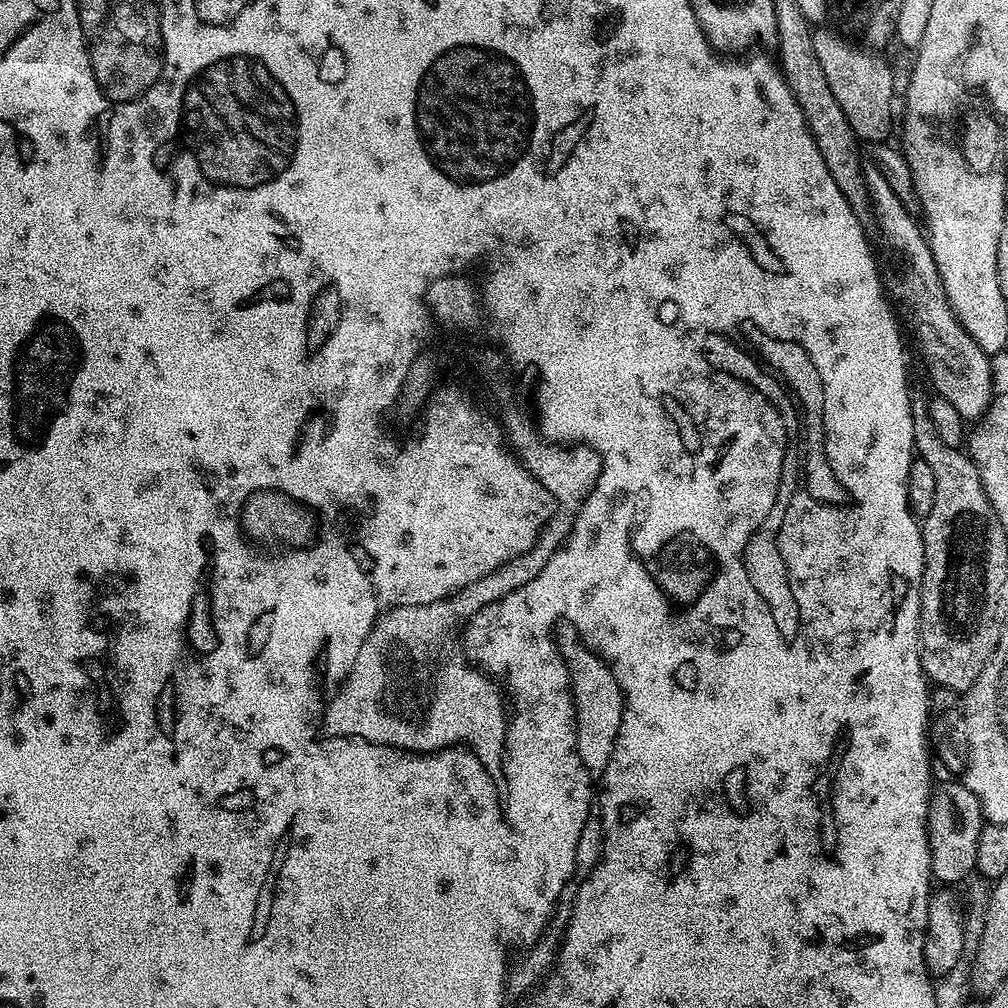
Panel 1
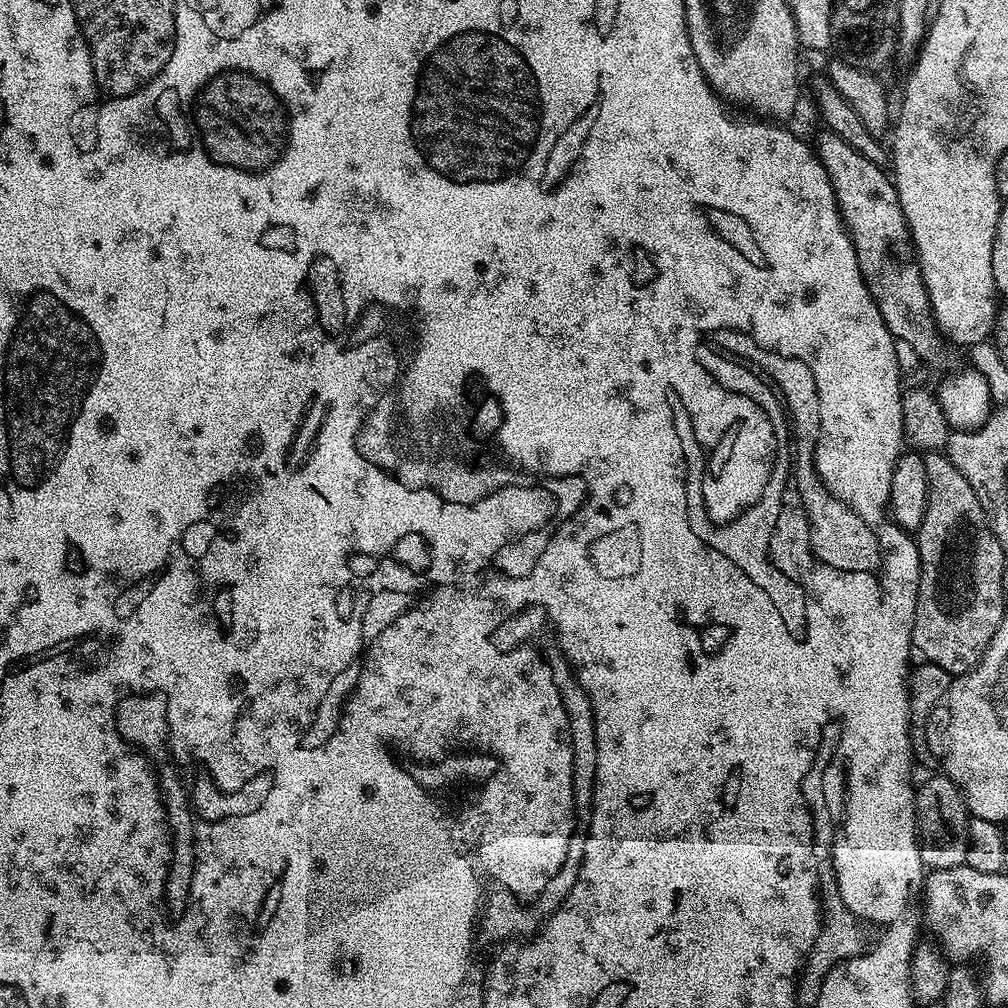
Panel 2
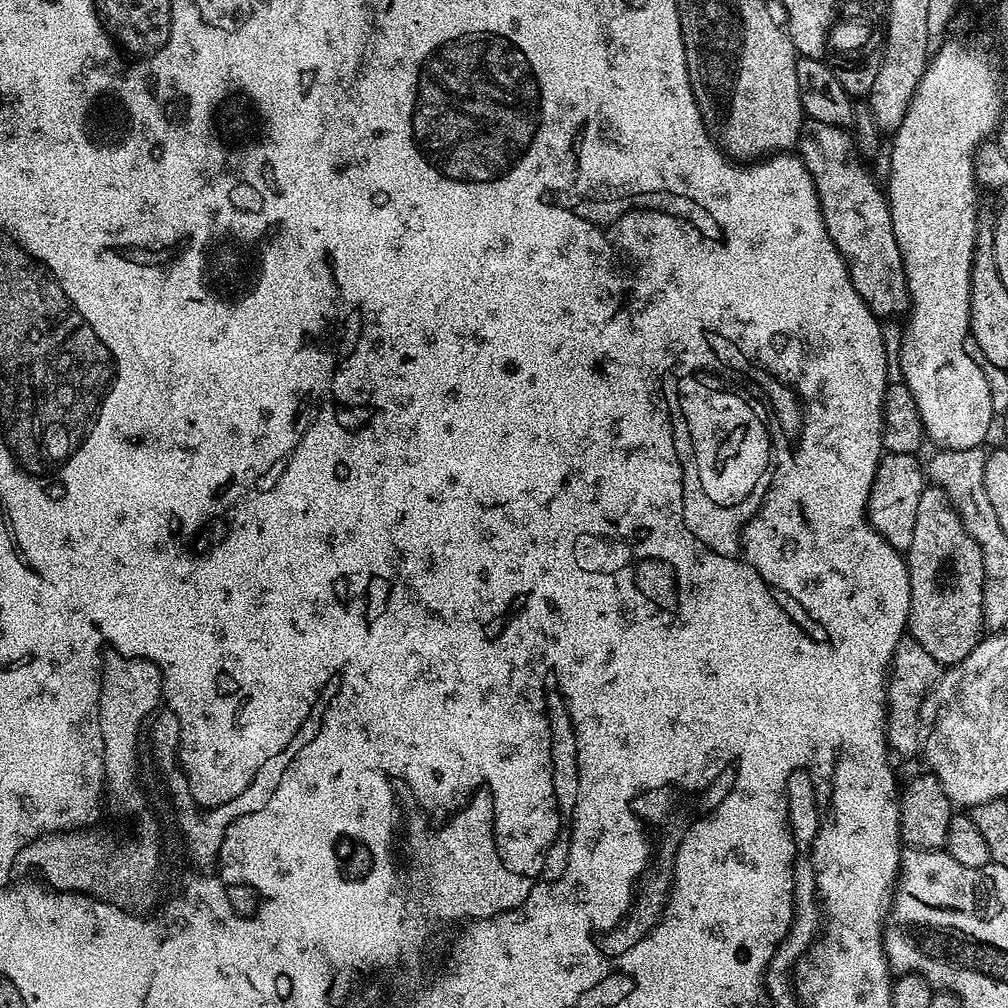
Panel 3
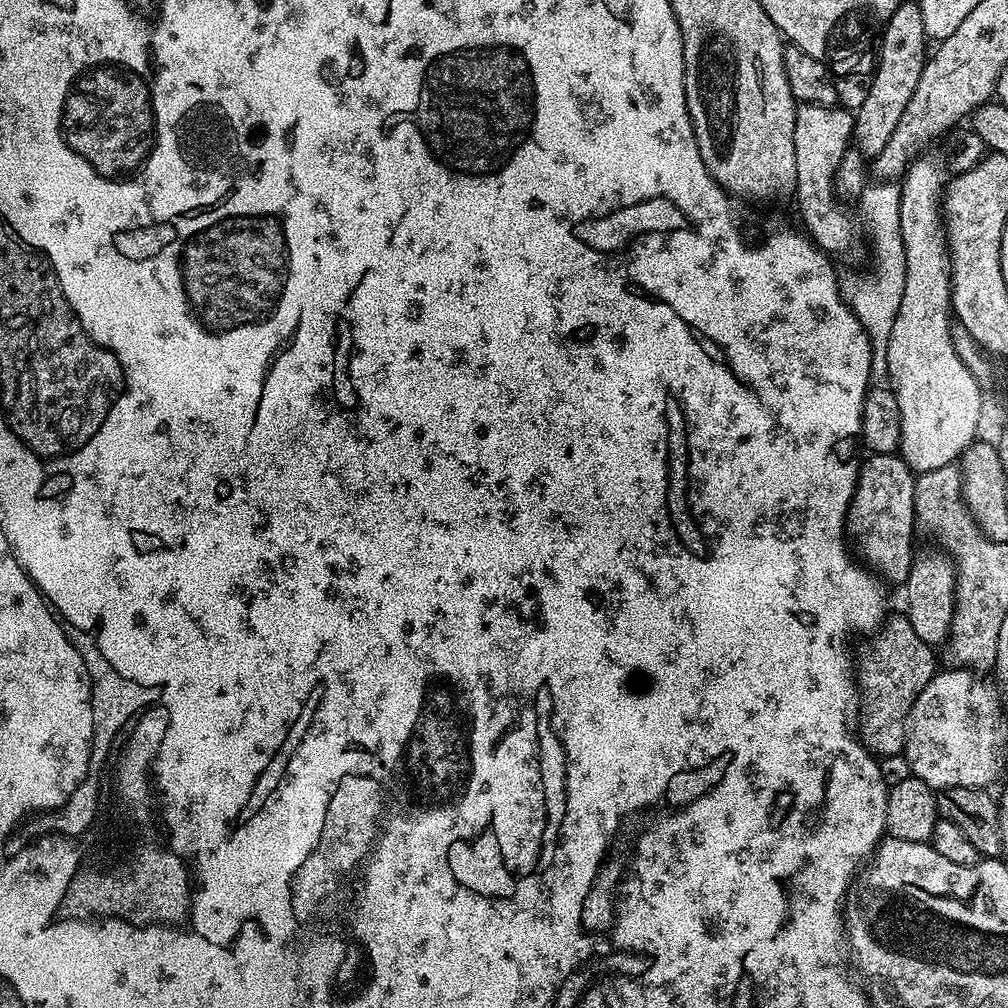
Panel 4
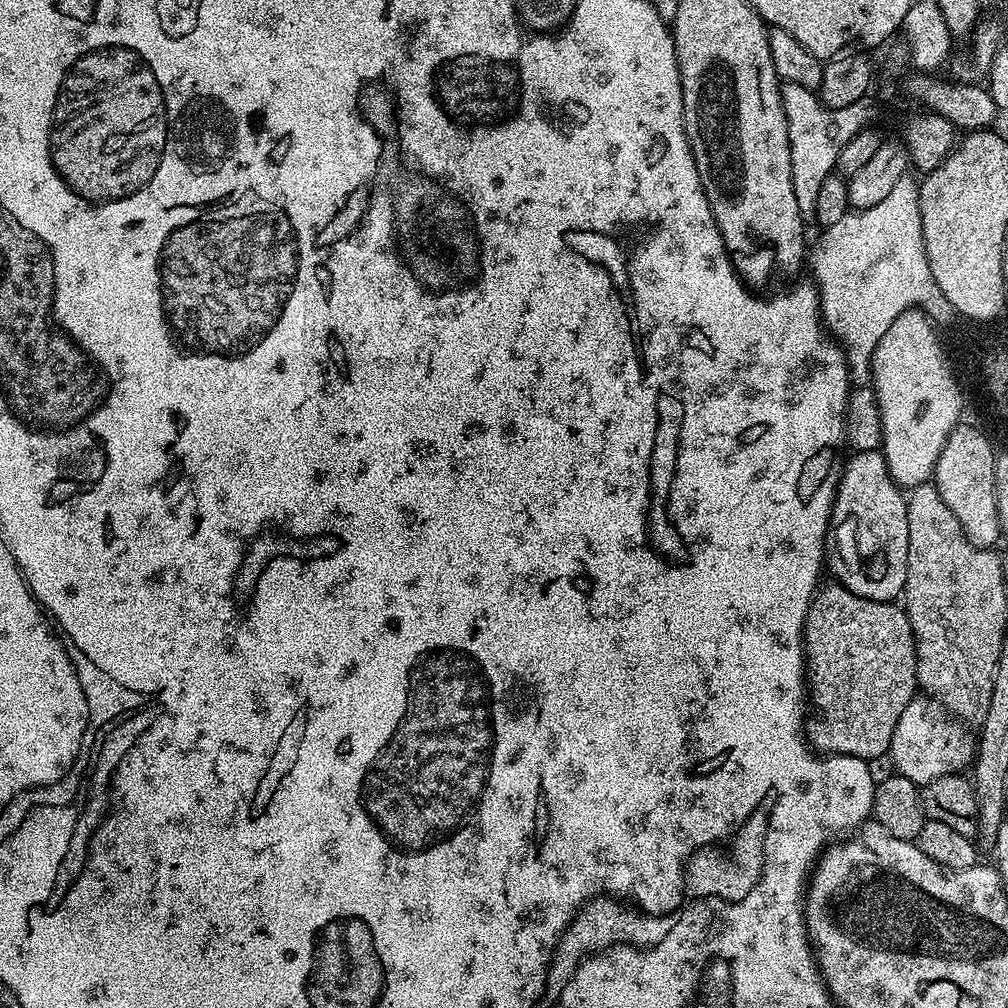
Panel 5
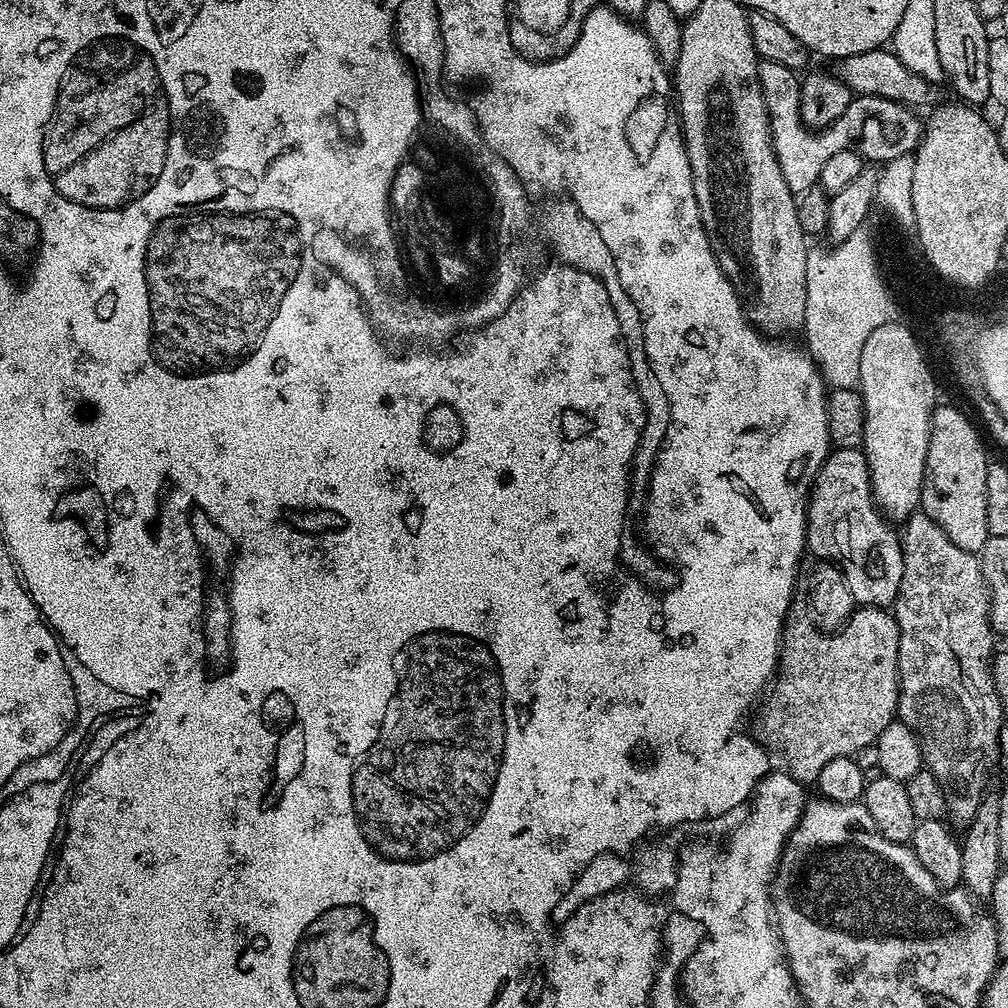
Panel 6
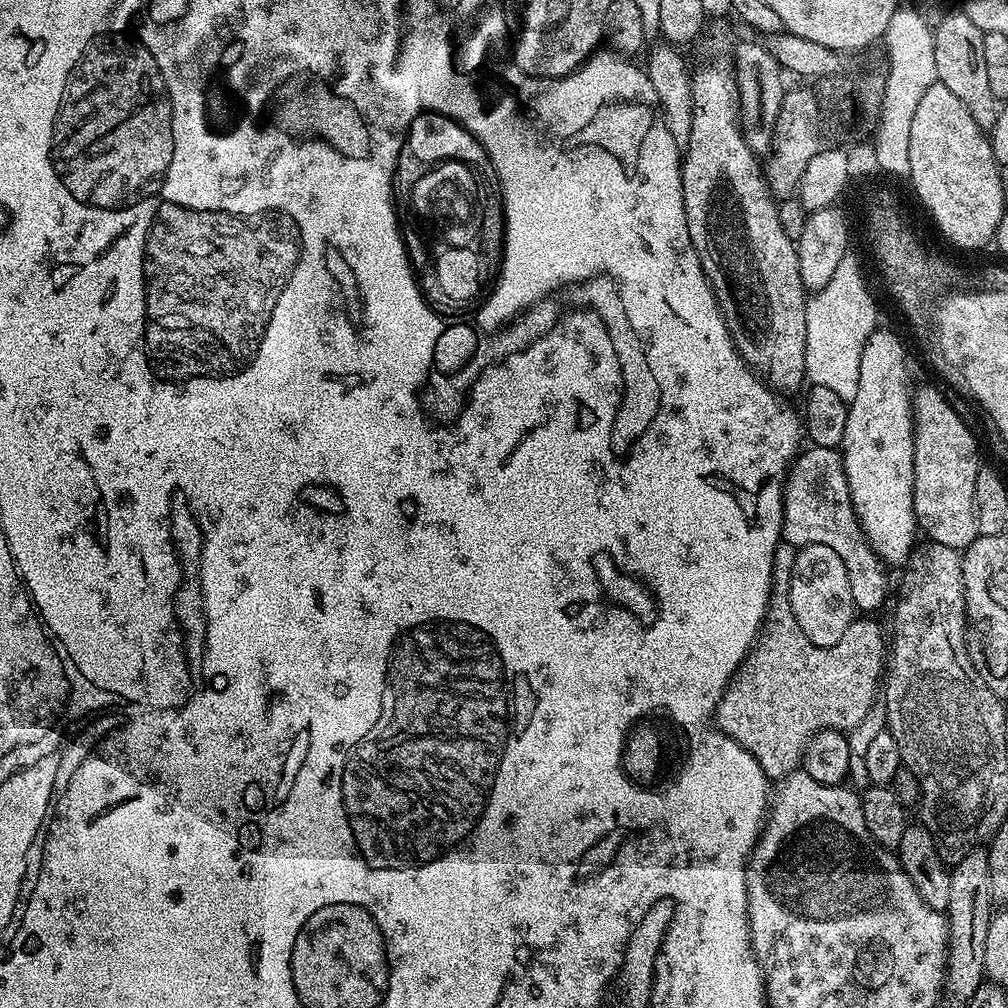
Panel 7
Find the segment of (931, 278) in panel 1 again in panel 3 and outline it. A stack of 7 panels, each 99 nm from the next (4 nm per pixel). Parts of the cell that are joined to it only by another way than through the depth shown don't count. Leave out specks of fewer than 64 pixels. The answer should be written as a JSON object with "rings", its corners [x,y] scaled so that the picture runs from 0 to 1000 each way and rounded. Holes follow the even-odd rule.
{"rings":[[[803,118],[794,131],[792,154],[800,169],[804,169],[804,177],[808,177],[819,228],[841,262],[851,296],[871,315],[889,315],[892,310],[900,311],[901,281],[883,220],[881,195],[878,188],[874,184],[872,187],[868,177],[857,168],[858,160],[851,154],[846,136],[831,125]]]}

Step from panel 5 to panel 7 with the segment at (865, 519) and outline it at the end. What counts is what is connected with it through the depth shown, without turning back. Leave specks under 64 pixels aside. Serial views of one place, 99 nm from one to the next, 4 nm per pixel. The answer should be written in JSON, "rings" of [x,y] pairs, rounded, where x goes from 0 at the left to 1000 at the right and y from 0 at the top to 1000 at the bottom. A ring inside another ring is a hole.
{"rings":[[[799,443],[783,463],[777,482],[777,539],[786,540],[792,546],[806,539],[823,542],[838,559],[848,602],[857,609],[865,609],[868,603],[875,602],[881,591],[882,564],[857,533],[847,498],[843,498],[836,451],[827,444]]]}

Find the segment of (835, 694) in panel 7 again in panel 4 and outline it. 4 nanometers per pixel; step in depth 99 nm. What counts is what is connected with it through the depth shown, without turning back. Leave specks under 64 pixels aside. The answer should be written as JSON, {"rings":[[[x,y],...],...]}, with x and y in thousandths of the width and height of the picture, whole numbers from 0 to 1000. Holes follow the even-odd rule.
{"rings":[[[882,610],[875,622],[864,632],[865,635],[847,655],[849,681],[853,688],[853,705],[851,707],[851,732],[858,742],[870,752],[891,750],[896,747],[897,734],[901,730],[901,709],[919,677],[923,677],[931,666],[926,640],[915,637],[911,629],[907,629],[907,621],[903,621],[900,610]]]}

